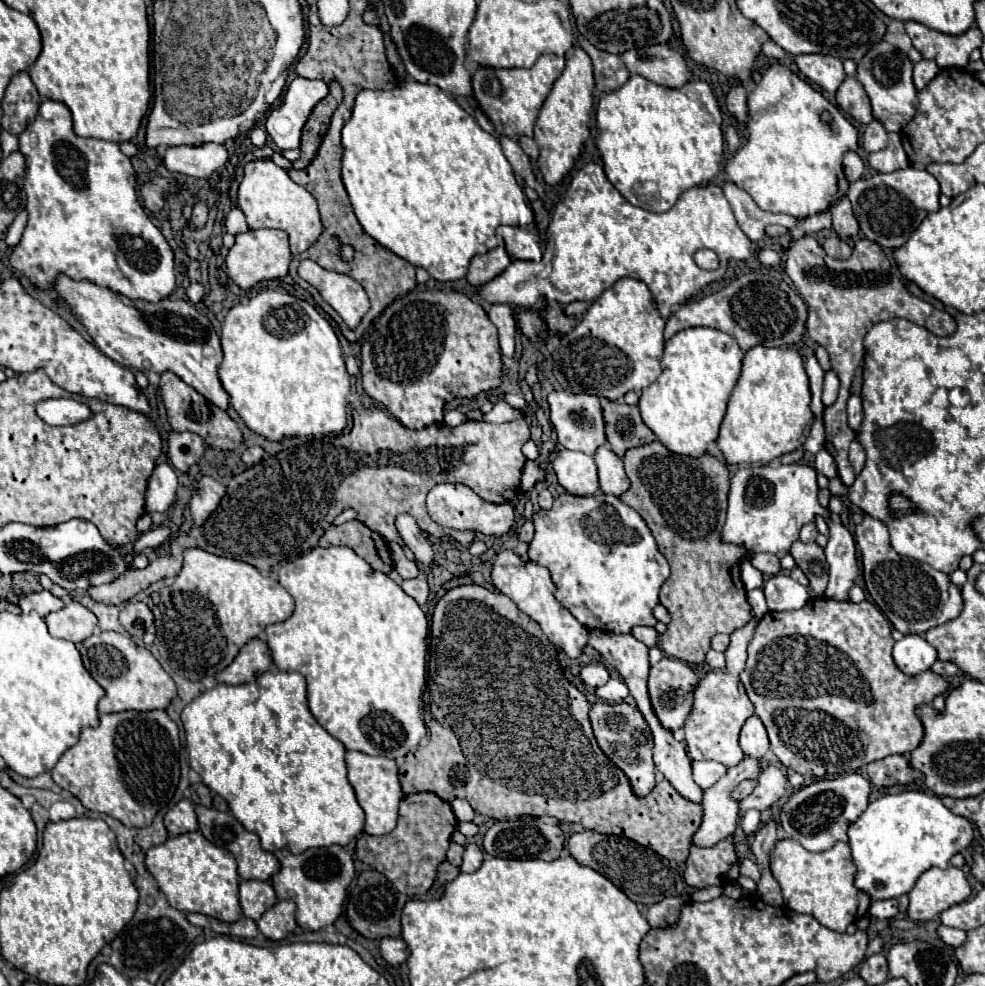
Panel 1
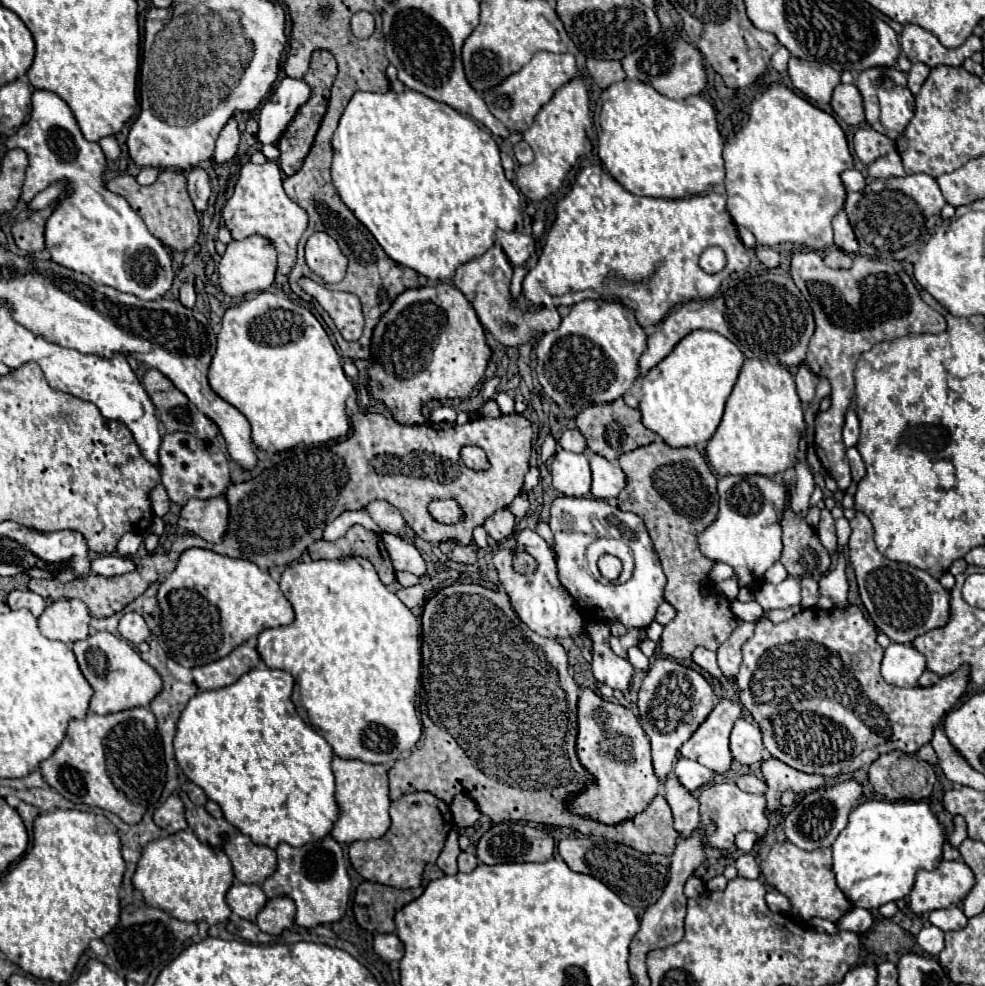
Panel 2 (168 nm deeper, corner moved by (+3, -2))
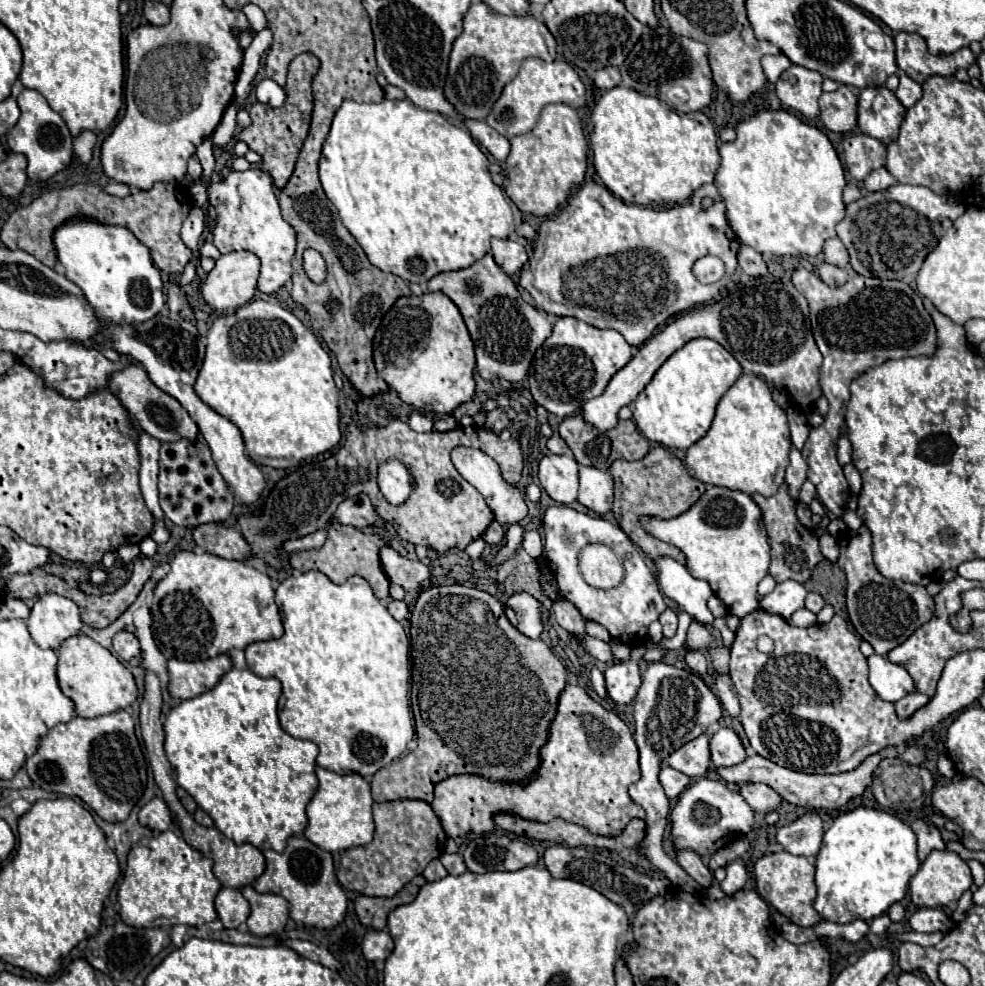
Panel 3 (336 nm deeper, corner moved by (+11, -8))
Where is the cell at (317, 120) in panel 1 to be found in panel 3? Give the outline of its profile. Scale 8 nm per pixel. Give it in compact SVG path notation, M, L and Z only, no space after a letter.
M302 53L294 57L294 61L288 67L288 81L284 85L284 91L288 95L284 107L264 107L262 103L250 105L250 119L252 125L242 129L238 139L244 141L252 151L256 151L262 157L264 171L272 175L274 185L282 189L296 165L300 147L308 135L310 129L310 115L312 115L312 77L318 71L318 59L310 53Z

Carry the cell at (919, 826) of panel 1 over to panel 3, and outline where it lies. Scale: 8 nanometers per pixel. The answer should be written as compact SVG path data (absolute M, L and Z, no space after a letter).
M866 807L842 813L824 833L822 847L816 855L818 895L814 899L814 909L824 921L832 921L832 923L852 923L856 921L856 917L864 921L872 921L874 917L886 913L892 903L898 903L906 897L908 881L918 869L920 869L920 861L916 855L916 835L898 817Z

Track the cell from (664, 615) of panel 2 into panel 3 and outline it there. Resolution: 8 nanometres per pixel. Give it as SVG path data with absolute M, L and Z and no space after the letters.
M666 609L662 615L660 615L660 623L664 627L664 637L674 637L676 635L676 629L678 629L678 617L672 609Z

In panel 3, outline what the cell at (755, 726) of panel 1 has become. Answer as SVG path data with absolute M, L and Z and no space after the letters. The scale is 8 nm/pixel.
M720 727L716 733L712 733L712 737L710 737L710 761L716 767L738 765L744 759L746 759L746 749L732 729Z

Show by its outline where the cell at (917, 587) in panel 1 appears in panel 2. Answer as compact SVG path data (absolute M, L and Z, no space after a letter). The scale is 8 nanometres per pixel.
M858 511L850 521L850 527L850 563L856 573L862 603L868 609L874 625L892 641L904 645L912 643L918 635L924 635L926 631L944 627L950 619L950 591L944 589L940 581L934 579L930 573L884 557L876 549L872 523L864 513Z

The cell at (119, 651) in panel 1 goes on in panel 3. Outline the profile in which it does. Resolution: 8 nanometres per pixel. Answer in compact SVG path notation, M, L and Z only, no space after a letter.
M84 633L68 637L58 647L56 677L62 693L74 701L76 715L80 717L100 717L120 709L128 709L138 697L132 673L108 649L104 649L100 643Z

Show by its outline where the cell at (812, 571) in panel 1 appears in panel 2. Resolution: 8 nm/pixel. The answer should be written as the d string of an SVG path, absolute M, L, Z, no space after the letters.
M786 509L782 517L782 565L792 577L822 577L830 567L830 553L822 547L816 531Z

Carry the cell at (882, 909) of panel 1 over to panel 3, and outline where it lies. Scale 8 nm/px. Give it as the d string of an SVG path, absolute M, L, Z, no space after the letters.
M884 913L880 917L876 917L872 923L870 923L870 931L876 933L876 935L884 935L888 931L888 925L890 925L890 917Z

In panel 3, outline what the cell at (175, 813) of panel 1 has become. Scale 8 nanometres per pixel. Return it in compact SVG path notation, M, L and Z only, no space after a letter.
M154 797L152 801L148 801L138 811L138 821L140 821L140 825L144 825L152 831L168 831L172 825L172 819L170 819L170 809L168 809L166 801L160 797Z

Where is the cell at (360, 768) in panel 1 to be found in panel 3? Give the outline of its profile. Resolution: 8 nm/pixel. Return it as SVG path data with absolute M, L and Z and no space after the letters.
M316 767L316 777L318 787L306 807L308 825L304 829L304 837L330 853L370 843L374 835L374 821L372 821L372 795L366 779L358 773L338 775L322 767Z

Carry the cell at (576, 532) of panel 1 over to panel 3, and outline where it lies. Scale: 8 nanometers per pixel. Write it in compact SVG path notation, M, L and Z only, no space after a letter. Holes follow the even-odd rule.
M568 505L548 507L542 517L542 527L544 527L544 557L548 559L548 567L552 569L558 581L560 595L570 603L574 603L586 621L600 623L612 635L612 639L628 643L628 647L644 645L648 641L648 625L660 617L660 613L666 609L666 603L650 567L646 565L644 555L634 547L628 535L620 527L606 521L604 517L590 517ZM590 543L608 545L624 561L626 573L618 587L592 589L582 579L582 573L578 569L578 557L582 549Z

